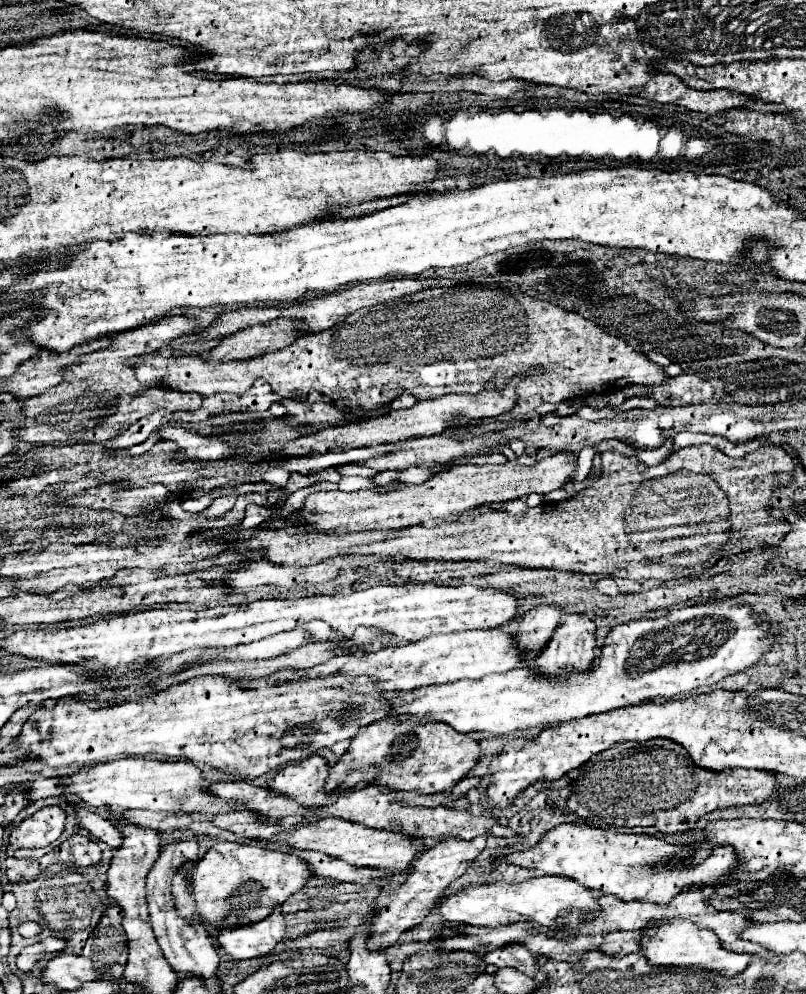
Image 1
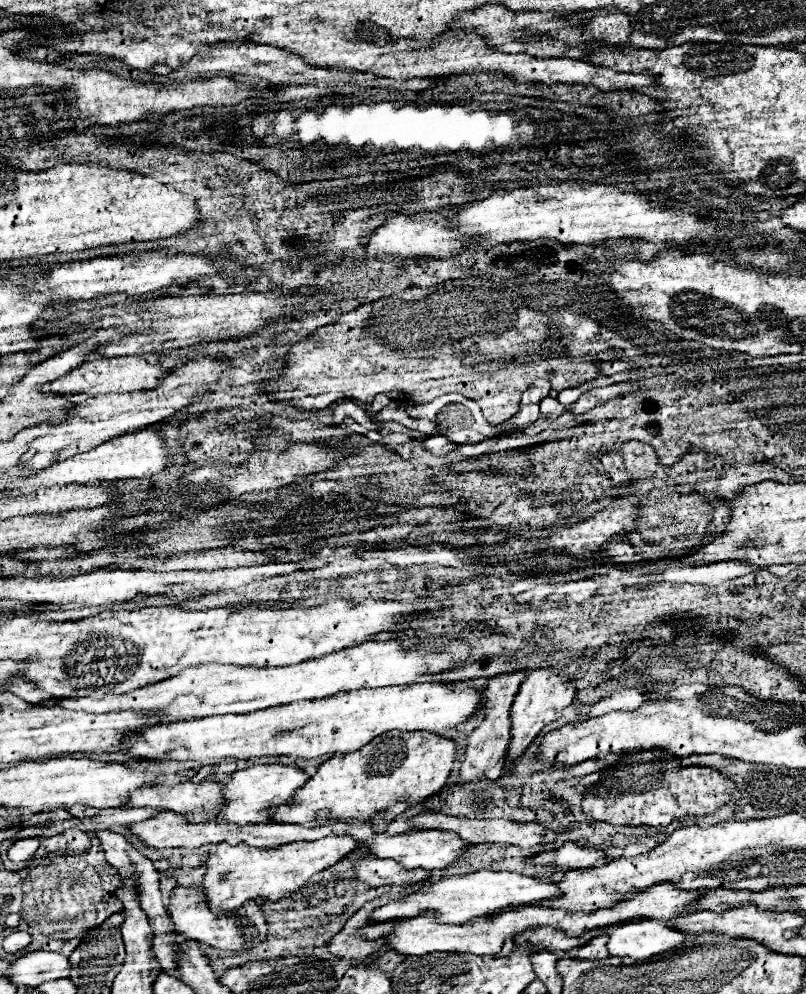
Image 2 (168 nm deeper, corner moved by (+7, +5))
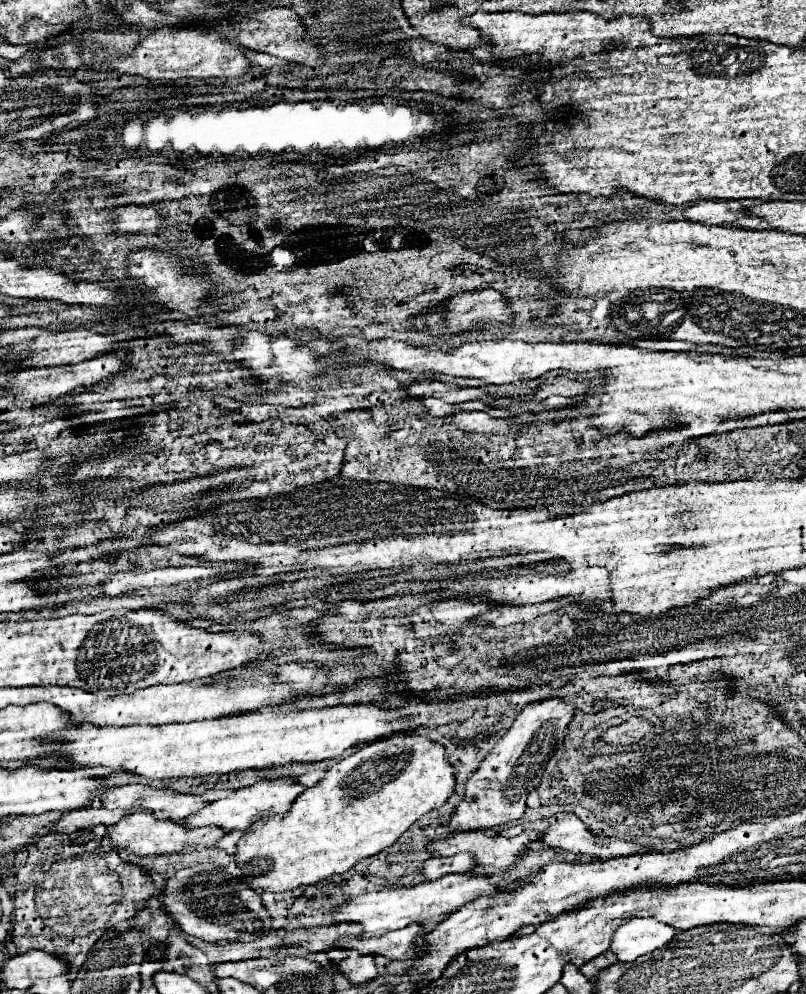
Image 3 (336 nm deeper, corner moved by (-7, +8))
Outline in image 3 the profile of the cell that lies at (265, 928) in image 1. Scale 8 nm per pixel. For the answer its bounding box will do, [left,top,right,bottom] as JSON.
[160,864,270,942]

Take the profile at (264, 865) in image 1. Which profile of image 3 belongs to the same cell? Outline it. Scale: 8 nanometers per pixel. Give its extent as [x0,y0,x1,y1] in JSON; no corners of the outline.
[236,734,454,892]

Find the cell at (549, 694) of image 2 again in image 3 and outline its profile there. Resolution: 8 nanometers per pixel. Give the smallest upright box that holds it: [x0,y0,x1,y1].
[450,698,574,832]

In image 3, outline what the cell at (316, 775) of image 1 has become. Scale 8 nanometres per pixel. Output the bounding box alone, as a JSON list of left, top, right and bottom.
[182,778,304,834]

